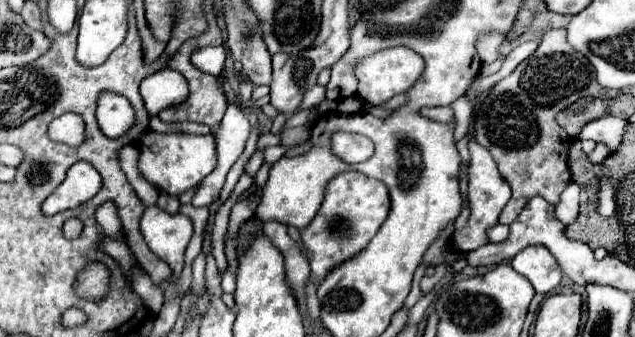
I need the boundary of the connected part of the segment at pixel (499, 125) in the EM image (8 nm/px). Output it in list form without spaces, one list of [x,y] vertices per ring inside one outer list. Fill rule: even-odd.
[[[565,30],[545,32],[535,54],[523,60],[513,74],[497,82],[475,108],[473,136],[491,152],[501,176],[513,190],[511,200],[499,216],[501,224],[511,224],[533,196],[543,196],[551,204],[557,204],[559,194],[571,182],[567,164],[571,138],[561,126],[557,126],[555,116],[579,98],[585,98],[589,92],[595,98],[607,98],[607,90],[595,80],[595,70],[589,60],[575,52],[565,36]]]

